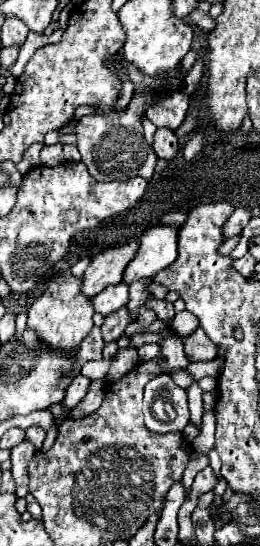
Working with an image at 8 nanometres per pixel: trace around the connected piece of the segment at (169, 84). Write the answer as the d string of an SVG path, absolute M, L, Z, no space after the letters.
M188 52L188 56L184 56L182 64L180 64L180 74L172 78L168 78L162 86L158 88L148 88L148 86L140 86L138 90L134 90L134 96L130 100L130 104L120 110L120 112L112 112L108 116L98 116L98 114L92 114L92 116L84 116L78 126L76 126L76 146L82 154L82 162L86 164L90 176L98 182L112 182L112 180L128 180L132 176L142 176L144 180L150 180L152 174L154 174L154 168L156 168L156 162L158 162L158 156L154 154L152 146L144 140L144 130L142 130L142 122L140 122L140 116L142 116L142 106L150 106L150 102L154 100L154 96L158 92L164 92L166 88L168 90L176 90L182 86L182 80L186 78L186 74L190 72L190 68L194 66L196 62L196 52Z

